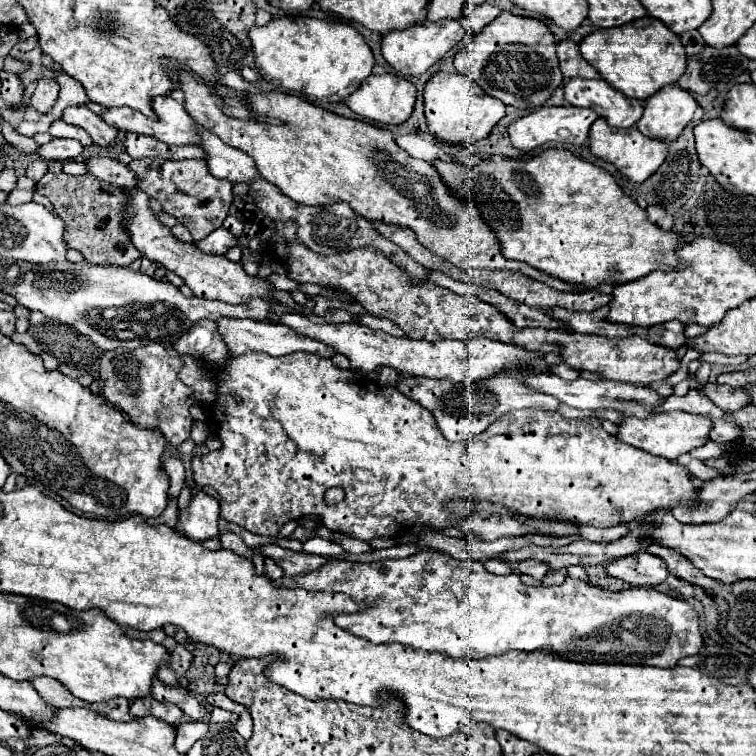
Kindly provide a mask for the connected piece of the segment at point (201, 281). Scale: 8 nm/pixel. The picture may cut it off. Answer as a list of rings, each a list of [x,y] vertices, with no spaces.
[[[122,188],[126,194],[126,204],[122,210],[122,228],[128,232],[132,244],[142,252],[144,258],[166,266],[166,270],[172,270],[178,274],[186,286],[192,288],[192,292],[200,298],[208,300],[220,300],[226,304],[248,304],[248,300],[262,298],[268,304],[280,304],[280,300],[274,296],[274,286],[270,280],[260,276],[248,276],[242,270],[240,262],[232,262],[226,256],[218,254],[202,254],[198,248],[180,242],[172,236],[172,230],[160,222],[160,218],[150,208],[150,198],[144,192],[138,192],[134,188]]]

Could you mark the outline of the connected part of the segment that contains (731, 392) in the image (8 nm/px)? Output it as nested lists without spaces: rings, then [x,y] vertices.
[[[696,384],[696,390],[704,396],[708,396],[720,410],[738,410],[742,404],[746,404],[746,394],[740,388],[732,386],[722,386],[722,384]]]

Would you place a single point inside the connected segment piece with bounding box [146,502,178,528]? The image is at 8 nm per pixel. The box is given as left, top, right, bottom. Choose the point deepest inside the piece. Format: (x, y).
(170, 516)

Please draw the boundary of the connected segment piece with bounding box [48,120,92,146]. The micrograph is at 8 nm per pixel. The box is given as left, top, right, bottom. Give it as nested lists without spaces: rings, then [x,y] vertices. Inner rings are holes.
[[[54,120],[48,132],[50,132],[52,136],[56,136],[56,138],[74,138],[74,140],[78,140],[82,146],[90,146],[90,144],[92,144],[92,138],[88,136],[88,132],[86,132],[84,128],[66,124],[64,120]]]

